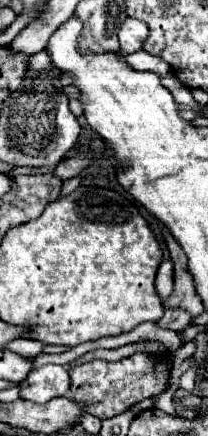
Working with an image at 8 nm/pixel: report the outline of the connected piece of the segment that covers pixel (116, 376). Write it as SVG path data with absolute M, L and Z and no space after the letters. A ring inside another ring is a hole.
M139 350L133 356L117 360L117 362L93 360L93 362L85 362L69 370L71 394L73 394L73 400L85 408L85 412L105 420L105 418L123 414L125 410L133 408L145 398L153 398L165 392L169 372L171 372L171 352L169 350L157 352L157 354Z

